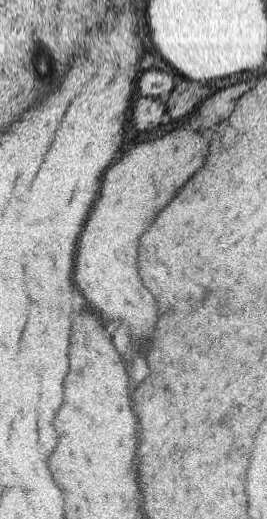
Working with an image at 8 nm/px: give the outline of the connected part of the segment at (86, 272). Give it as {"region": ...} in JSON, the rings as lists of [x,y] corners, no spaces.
{"region":[[[186,128],[138,144],[134,150],[126,152],[118,164],[106,168],[99,188],[100,196],[93,201],[92,212],[89,211],[79,234],[73,284],[78,286],[86,305],[96,308],[104,318],[124,318],[132,330],[132,342],[144,340],[146,334],[154,330],[158,318],[156,298],[144,288],[138,276],[138,238],[154,222],[158,212],[176,196],[182,184],[204,164],[206,154],[208,146],[204,138]]]}

